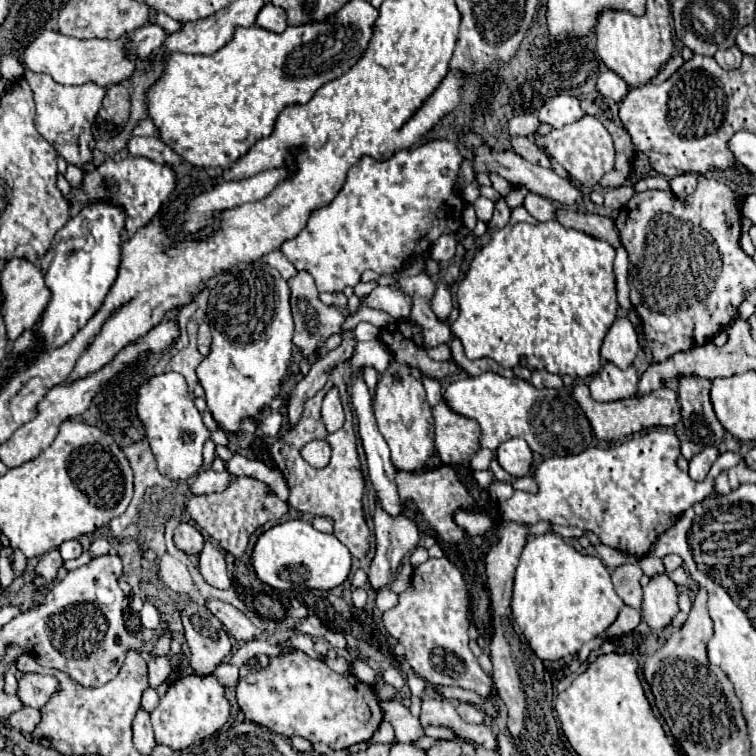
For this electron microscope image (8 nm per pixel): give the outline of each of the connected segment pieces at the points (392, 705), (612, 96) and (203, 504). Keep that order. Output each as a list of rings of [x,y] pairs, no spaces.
[[[389,700],[381,702],[383,710],[383,720],[387,720],[395,728],[395,738],[397,742],[415,742],[423,736],[423,726],[419,718],[415,718],[409,708],[405,708],[399,700]]]
[[[607,70],[605,74],[599,76],[599,80],[597,80],[597,90],[605,96],[607,102],[615,102],[615,104],[621,102],[623,96],[629,92],[625,80],[623,80],[619,74],[615,74],[613,70]]]
[[[235,476],[231,484],[223,492],[207,494],[207,496],[193,496],[187,504],[187,516],[195,520],[199,528],[203,528],[211,540],[215,540],[227,554],[233,558],[241,558],[247,550],[249,538],[255,534],[259,526],[265,526],[267,522],[279,522],[289,506],[281,500],[263,500],[265,490],[247,490],[245,478]]]

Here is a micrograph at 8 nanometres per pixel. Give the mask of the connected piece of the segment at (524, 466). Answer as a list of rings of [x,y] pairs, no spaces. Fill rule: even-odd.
[[[511,438],[497,448],[497,462],[505,472],[519,478],[525,476],[533,462],[533,452],[523,438]]]

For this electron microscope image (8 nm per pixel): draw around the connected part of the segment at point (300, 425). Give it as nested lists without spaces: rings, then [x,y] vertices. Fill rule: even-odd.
[[[339,364],[331,370],[331,376],[327,380],[327,384],[305,402],[301,420],[297,422],[297,426],[289,432],[285,432],[281,436],[283,440],[283,458],[285,458],[285,468],[283,468],[283,476],[287,480],[287,486],[291,490],[289,496],[289,504],[303,512],[303,514],[313,514],[313,516],[325,516],[333,520],[335,526],[335,536],[349,548],[349,552],[363,560],[369,554],[369,544],[371,544],[371,532],[369,526],[365,522],[365,510],[363,510],[363,494],[365,494],[365,480],[361,474],[361,464],[359,464],[359,456],[355,450],[355,434],[353,434],[353,422],[351,422],[351,408],[349,408],[349,396],[347,396],[347,378],[353,374],[353,370],[349,368],[349,364]],[[337,386],[339,388],[339,398],[343,402],[343,410],[345,410],[345,424],[341,430],[329,434],[325,430],[323,418],[321,418],[321,402],[325,398],[325,394]],[[311,436],[325,436],[325,440],[331,444],[331,462],[327,468],[317,470],[311,468],[303,458],[301,458],[301,448],[311,442]]]

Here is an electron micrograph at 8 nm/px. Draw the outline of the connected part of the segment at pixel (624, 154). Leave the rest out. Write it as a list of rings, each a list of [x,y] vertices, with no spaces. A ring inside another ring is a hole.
[[[581,100],[581,108],[587,112],[587,114],[595,114],[603,126],[609,130],[609,134],[613,136],[613,142],[615,142],[615,168],[611,172],[607,172],[607,176],[603,176],[603,180],[599,182],[599,186],[603,188],[617,188],[617,186],[623,186],[631,174],[633,174],[633,162],[635,162],[635,150],[633,150],[633,144],[631,144],[631,136],[625,128],[617,126],[613,118],[609,118],[595,102],[591,100]]]

